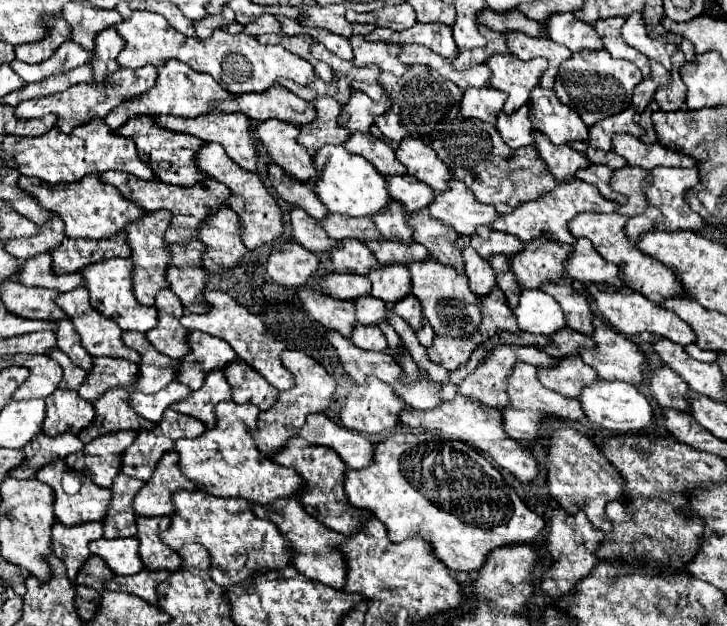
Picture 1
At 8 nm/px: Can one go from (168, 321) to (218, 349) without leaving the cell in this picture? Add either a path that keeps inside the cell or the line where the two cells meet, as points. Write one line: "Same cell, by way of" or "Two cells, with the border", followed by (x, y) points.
Two cells, with the border (178, 360), (179, 358), (182, 358), (186, 353), (188, 353), (188, 346), (185, 341), (188, 336), (188, 331)

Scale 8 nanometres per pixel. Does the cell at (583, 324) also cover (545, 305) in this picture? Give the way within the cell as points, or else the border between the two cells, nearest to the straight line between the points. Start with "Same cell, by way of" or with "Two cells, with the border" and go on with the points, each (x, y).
Two cells, with the border (538, 289), (542, 290), (543, 292), (546, 292), (547, 294), (550, 294), (559, 303), (559, 306), (563, 309), (563, 312), (565, 313), (566, 327)

